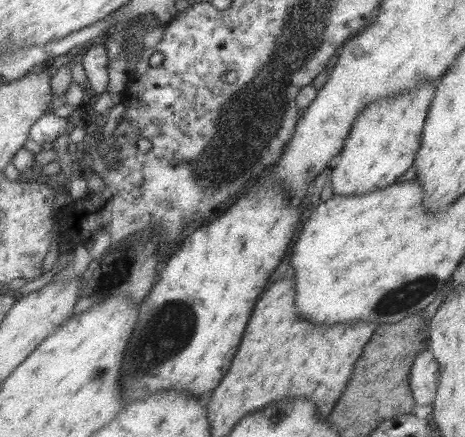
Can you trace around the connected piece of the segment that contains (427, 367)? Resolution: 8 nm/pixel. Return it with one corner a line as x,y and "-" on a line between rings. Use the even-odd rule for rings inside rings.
428,348
414,357
408,384
413,402
418,406
432,406
438,386
438,367
439,364

